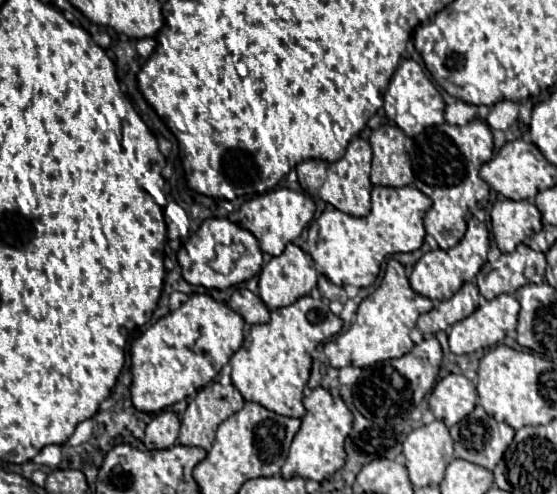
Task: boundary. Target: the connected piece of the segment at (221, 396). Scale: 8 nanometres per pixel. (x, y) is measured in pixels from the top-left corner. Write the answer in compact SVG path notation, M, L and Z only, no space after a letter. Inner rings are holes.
M213 381L205 389L199 389L197 395L189 399L187 411L185 411L183 419L181 419L181 433L179 433L181 445L197 445L197 447L203 447L205 451L209 451L213 441L215 441L217 427L227 417L237 413L243 405L245 405L245 399L241 397L241 393L233 385L221 385L219 381Z

